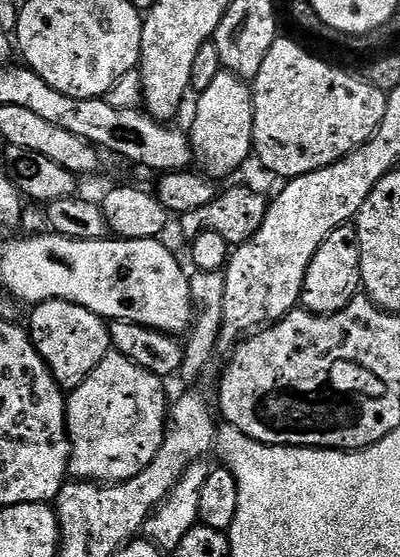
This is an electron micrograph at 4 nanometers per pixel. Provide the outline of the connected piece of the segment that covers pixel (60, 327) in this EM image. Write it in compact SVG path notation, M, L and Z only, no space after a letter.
M49 299L46 303L37 304L31 311L34 312L30 315L28 330L34 348L63 392L75 391L112 350L107 320L63 299Z

